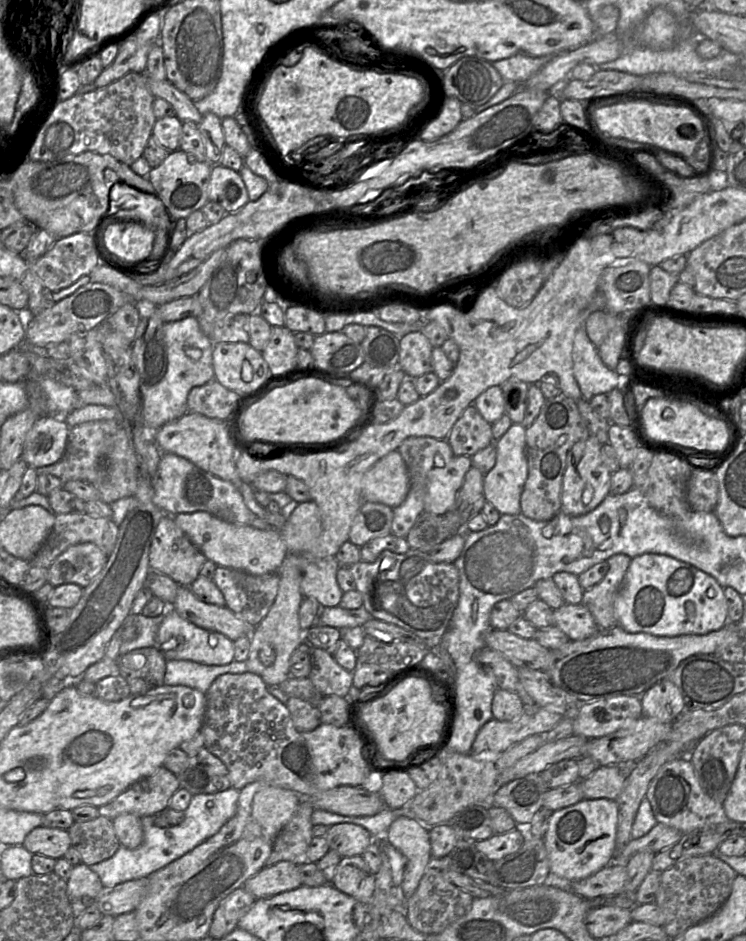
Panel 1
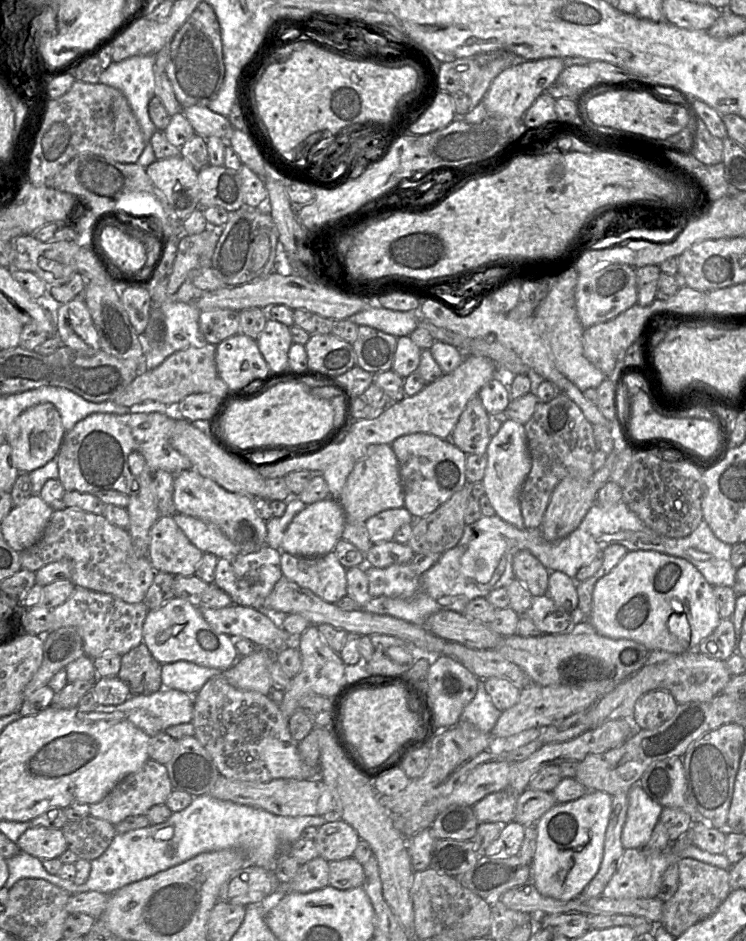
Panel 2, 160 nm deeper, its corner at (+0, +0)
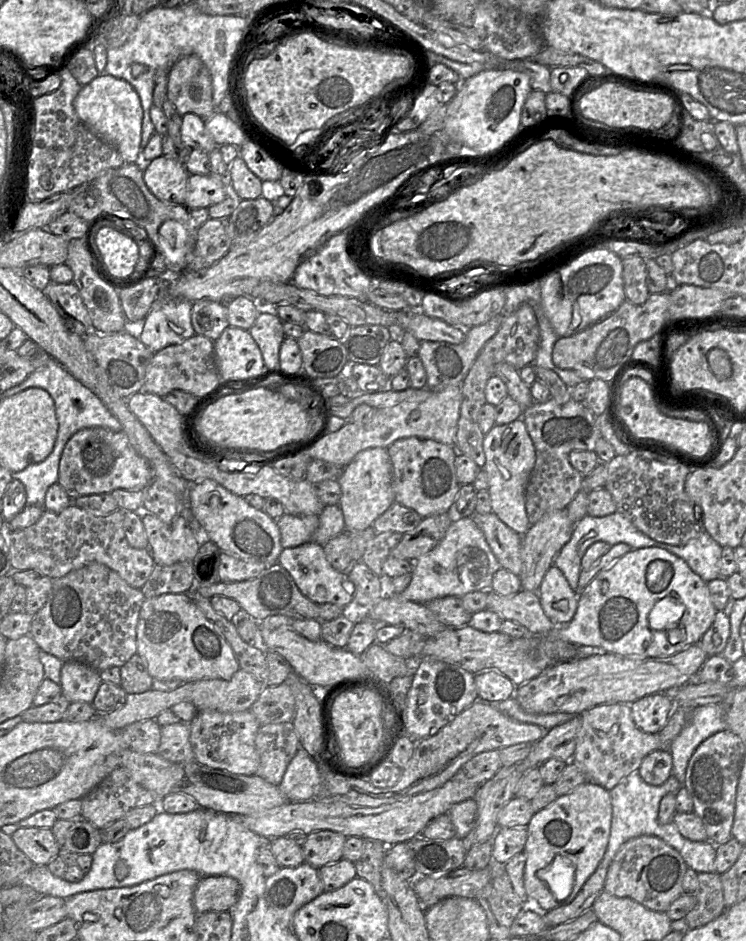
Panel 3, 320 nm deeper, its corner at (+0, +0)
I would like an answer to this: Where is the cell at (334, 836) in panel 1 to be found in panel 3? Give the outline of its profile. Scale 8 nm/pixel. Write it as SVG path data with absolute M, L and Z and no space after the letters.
M330 830L310 833L301 846L304 862L319 869L343 859L345 840L345 836Z

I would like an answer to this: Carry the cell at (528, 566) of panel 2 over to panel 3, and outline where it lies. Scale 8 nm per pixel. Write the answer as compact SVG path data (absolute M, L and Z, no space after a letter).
M473 513L471 517L483 532L494 556L501 567L520 576L523 569L521 558L522 535L503 523L494 513Z

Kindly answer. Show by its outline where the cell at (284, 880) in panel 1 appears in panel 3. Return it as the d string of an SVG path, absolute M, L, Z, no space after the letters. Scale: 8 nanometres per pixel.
M202 876L193 894L197 914L228 911L241 894L239 881L230 876Z

